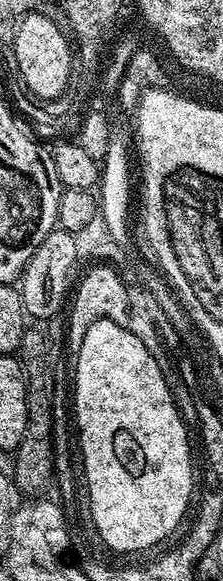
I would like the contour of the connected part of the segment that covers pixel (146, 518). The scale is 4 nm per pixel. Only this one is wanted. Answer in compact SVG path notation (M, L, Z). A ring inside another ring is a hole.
M97 321L88 327L80 349L74 361L72 372L72 417L76 422L76 441L80 446L82 469L86 474L87 489L90 492L91 515L96 523L96 531L100 531L100 539L105 548L115 549L118 553L138 553L141 549L150 549L158 545L178 524L190 505L190 492L194 489L194 465L190 462L190 437L188 426L183 421L178 406L175 405L174 396L170 393L171 382L166 381L162 374L159 358L149 353L144 343L134 334L130 334L121 325L111 321Z

